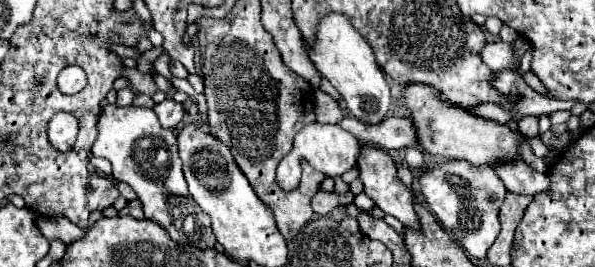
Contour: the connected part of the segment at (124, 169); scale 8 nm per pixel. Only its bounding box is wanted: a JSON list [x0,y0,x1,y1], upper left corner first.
[93,105,215,249]

